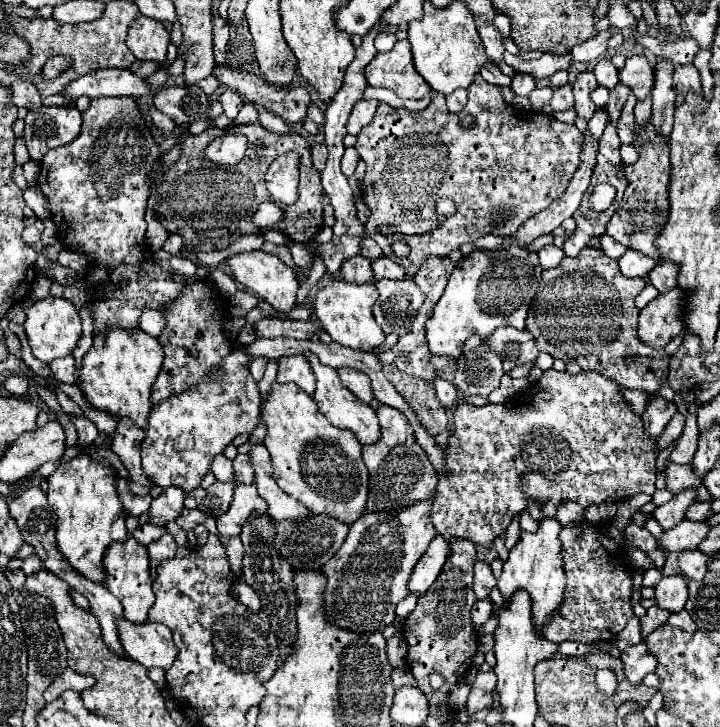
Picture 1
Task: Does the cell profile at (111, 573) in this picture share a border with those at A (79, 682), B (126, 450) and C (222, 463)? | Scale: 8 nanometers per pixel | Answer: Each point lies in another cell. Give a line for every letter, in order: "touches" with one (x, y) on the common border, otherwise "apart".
A: apart
B: apart
C: apart

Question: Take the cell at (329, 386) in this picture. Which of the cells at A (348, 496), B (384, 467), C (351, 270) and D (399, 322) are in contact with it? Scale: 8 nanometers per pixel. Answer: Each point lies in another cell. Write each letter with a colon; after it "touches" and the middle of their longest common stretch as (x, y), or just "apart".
A: touches (334, 424)
B: touches (379, 427)
C: apart
D: apart

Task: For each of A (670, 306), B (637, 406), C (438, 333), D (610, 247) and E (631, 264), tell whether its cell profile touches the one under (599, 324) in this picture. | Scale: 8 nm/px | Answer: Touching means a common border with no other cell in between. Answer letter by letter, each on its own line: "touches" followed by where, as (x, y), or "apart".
A: touches (640, 338)
B: touches (637, 389)
C: touches (532, 299)
D: touches (607, 255)
E: touches (628, 276)

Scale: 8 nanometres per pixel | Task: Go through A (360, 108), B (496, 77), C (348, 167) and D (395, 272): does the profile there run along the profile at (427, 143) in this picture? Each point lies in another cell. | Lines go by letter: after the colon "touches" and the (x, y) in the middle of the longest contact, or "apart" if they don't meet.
A: touches (371, 119)
B: touches (487, 81)
C: touches (357, 151)
D: touches (397, 263)

